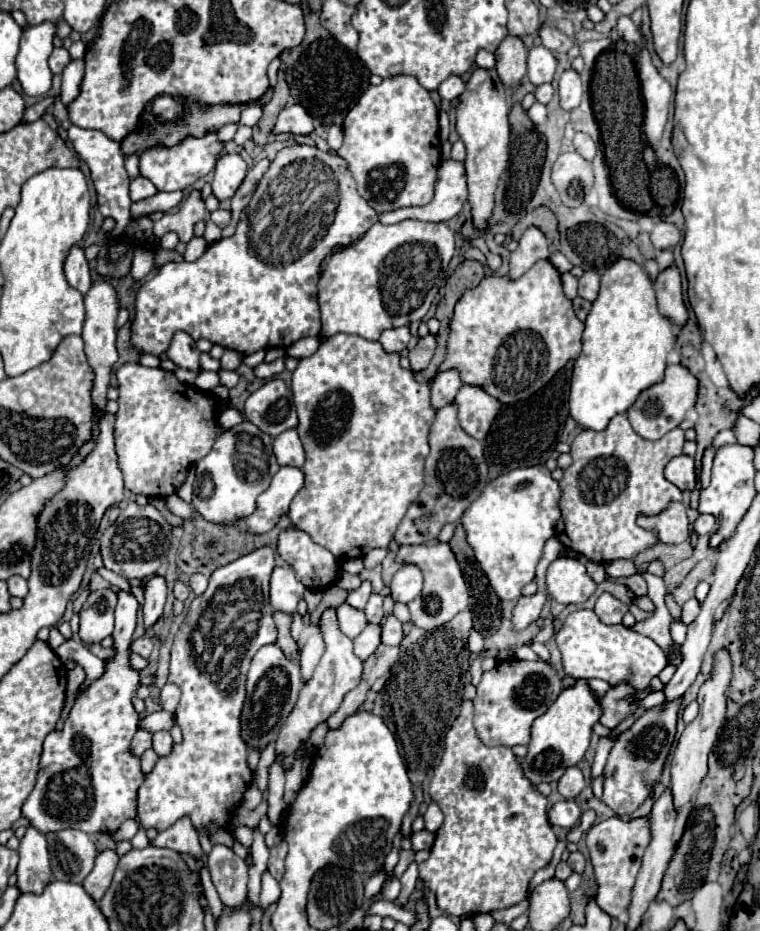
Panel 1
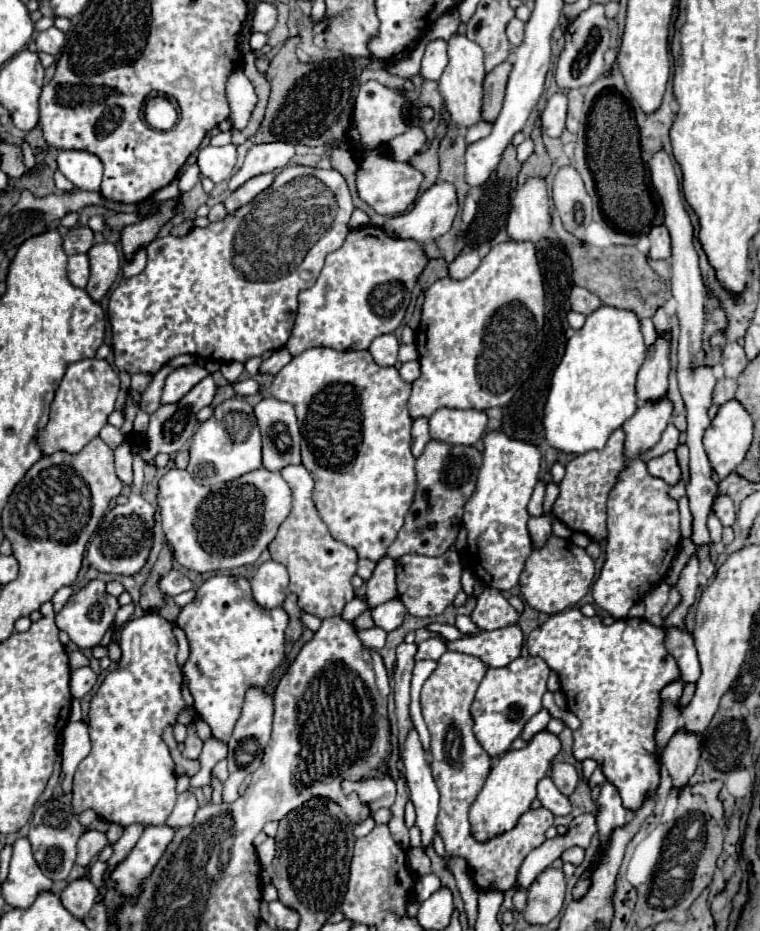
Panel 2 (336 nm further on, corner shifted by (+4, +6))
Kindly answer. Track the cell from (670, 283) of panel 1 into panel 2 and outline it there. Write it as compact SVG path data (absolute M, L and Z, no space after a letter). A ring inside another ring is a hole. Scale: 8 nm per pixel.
M658 335L656 341L648 347L646 361L638 371L636 393L644 403L648 399L658 399L668 391L668 373L670 373L670 341L666 335Z

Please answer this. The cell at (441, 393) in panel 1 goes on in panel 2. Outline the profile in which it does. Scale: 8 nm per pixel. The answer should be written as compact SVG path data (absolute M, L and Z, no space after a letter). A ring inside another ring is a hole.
M418 417L414 419L412 425L412 453L414 457L420 457L420 453L424 451L424 445L430 439L430 431L428 431L428 417Z

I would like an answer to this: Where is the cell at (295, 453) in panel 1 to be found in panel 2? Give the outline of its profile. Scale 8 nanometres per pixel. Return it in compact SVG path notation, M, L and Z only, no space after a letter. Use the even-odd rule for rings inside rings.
M286 465L280 475L286 479L294 493L294 507L288 519L280 525L276 537L268 545L268 551L274 561L286 565L290 573L290 591L298 595L298 607L318 615L320 619L340 615L342 607L354 599L354 587L350 583L352 575L356 573L358 555L352 547L336 541L328 527L318 517L318 511L312 503L312 489L314 481L308 469L300 465Z

